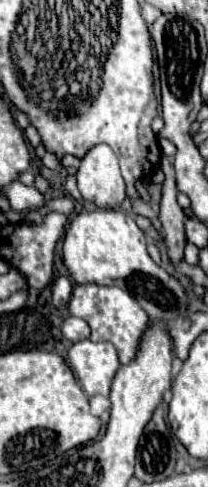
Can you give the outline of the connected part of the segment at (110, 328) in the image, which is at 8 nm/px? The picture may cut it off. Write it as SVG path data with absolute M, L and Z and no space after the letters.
M95 283L75 285L75 289L71 293L71 301L69 301L69 313L85 319L89 323L91 341L113 343L121 363L129 363L135 357L141 333L149 323L147 313L141 309L141 305L129 293L125 293L119 287L105 287L105 285L95 285Z

